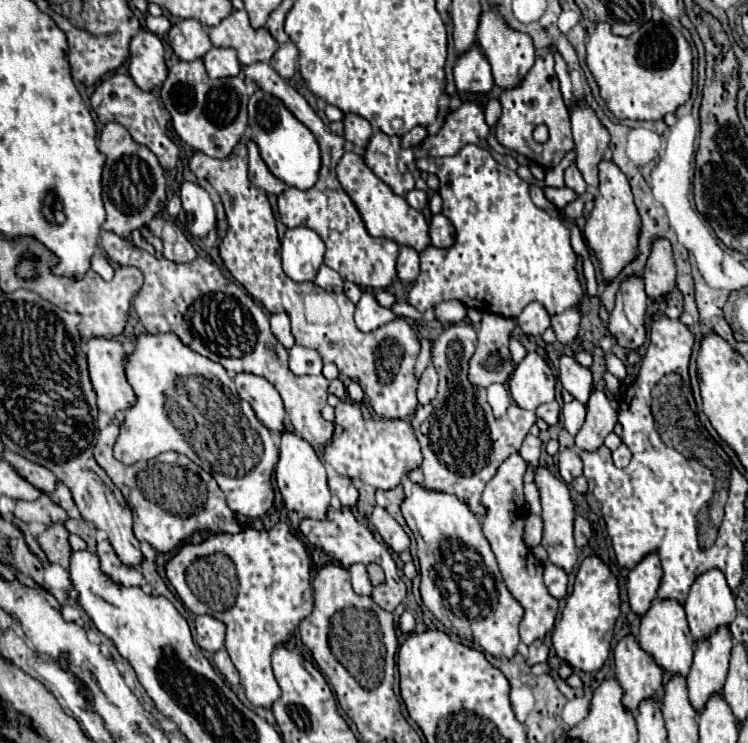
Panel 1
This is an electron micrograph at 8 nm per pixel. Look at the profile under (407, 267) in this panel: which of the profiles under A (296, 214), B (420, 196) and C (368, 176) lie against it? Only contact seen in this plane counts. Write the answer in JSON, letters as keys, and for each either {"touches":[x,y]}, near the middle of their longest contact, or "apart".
{"A":{"touches":[396,261]},"B":"apart","C":{"touches":[410,247]}}

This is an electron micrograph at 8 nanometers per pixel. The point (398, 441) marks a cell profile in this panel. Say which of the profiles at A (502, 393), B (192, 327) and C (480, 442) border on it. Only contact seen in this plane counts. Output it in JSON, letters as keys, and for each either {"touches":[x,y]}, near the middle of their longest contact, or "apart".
{"A":"apart","B":{"touches":[331,439]},"C":{"touches":[417,441]}}

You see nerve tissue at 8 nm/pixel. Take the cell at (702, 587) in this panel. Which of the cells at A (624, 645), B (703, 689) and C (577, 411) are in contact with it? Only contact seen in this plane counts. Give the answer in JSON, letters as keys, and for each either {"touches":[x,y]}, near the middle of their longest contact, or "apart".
{"A":"apart","B":{"touches":[713,632]},"C":"apart"}

